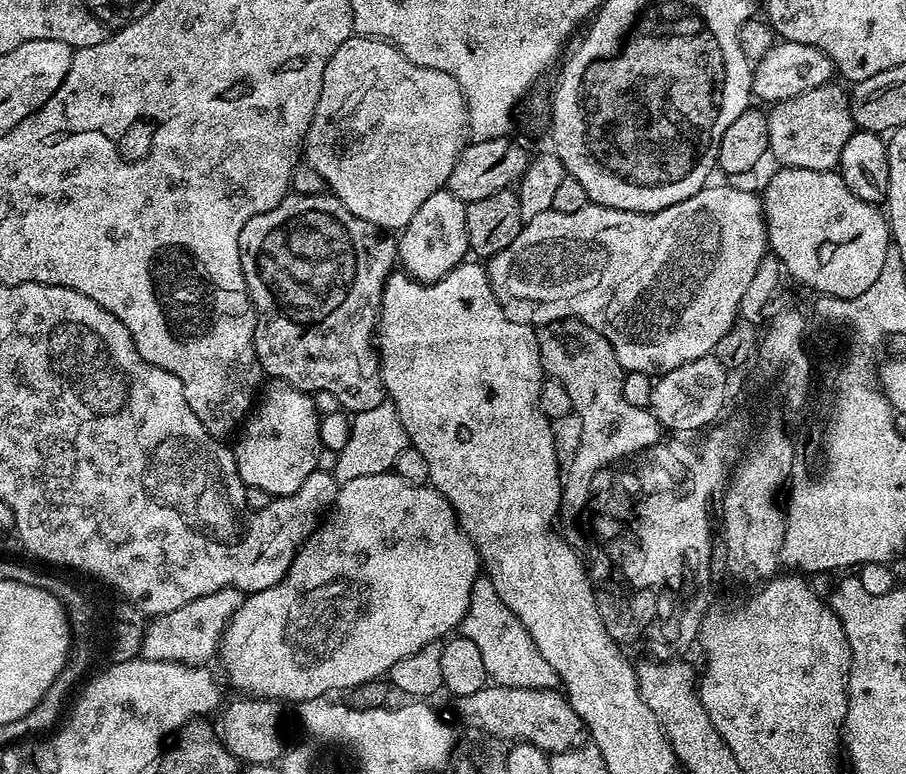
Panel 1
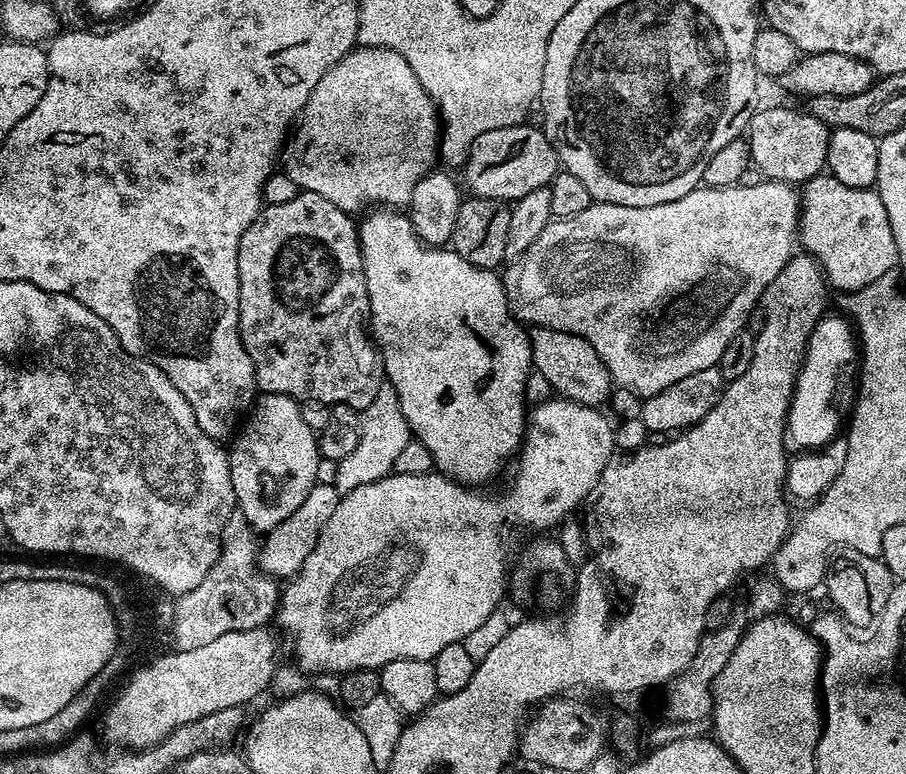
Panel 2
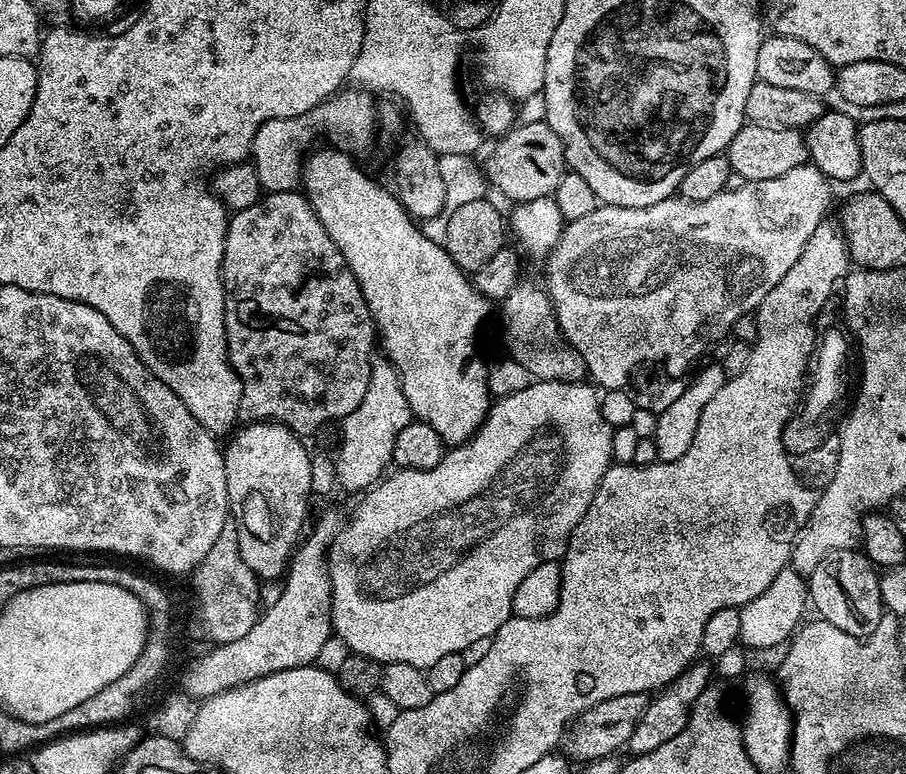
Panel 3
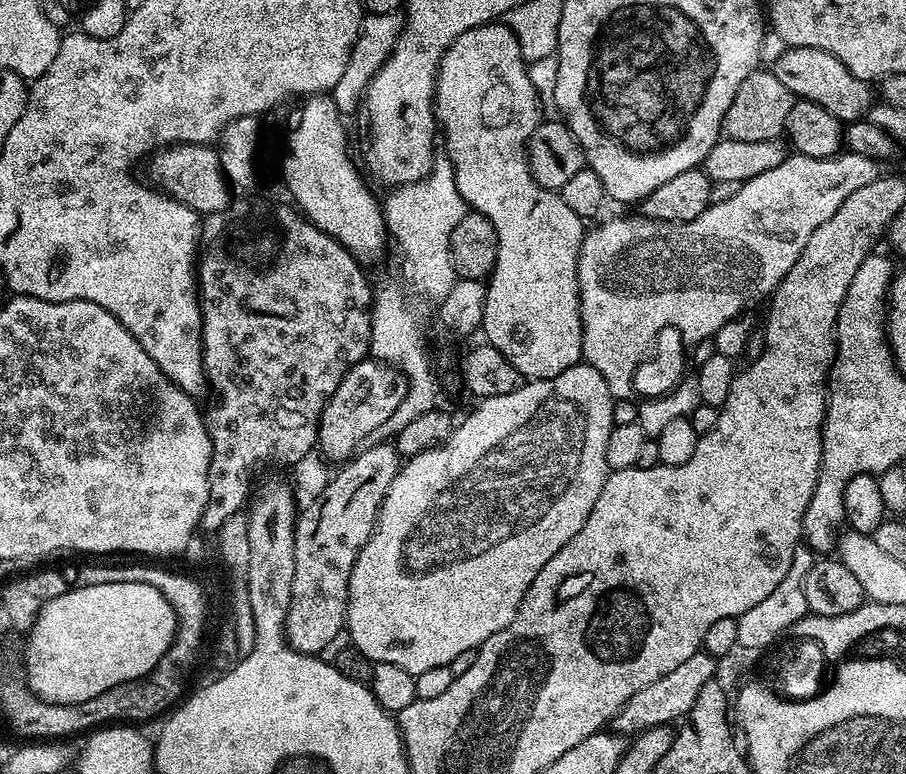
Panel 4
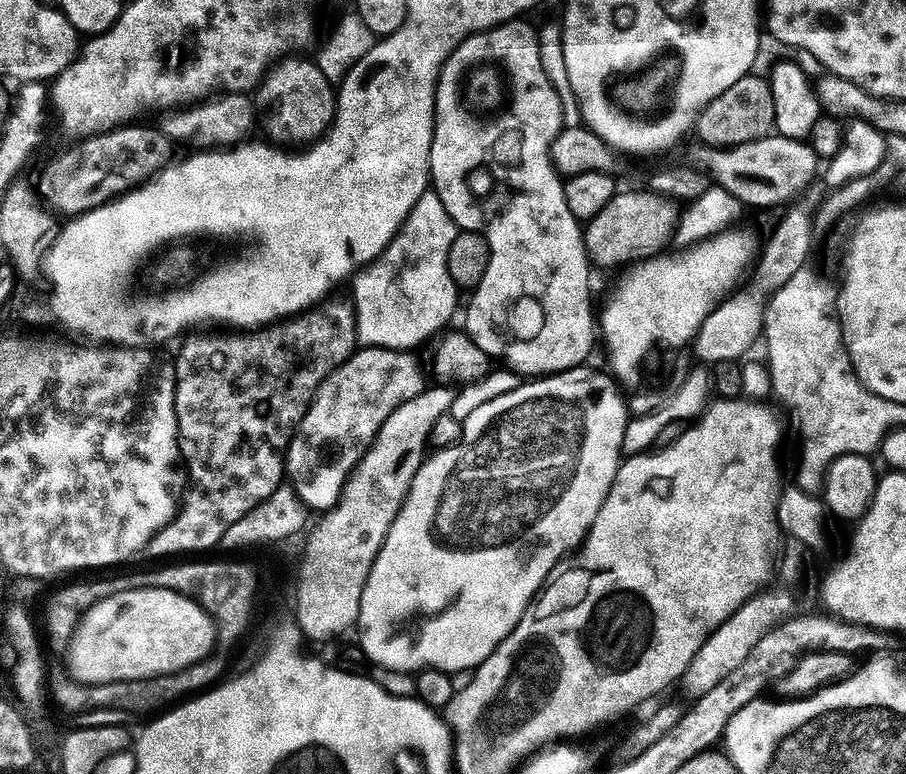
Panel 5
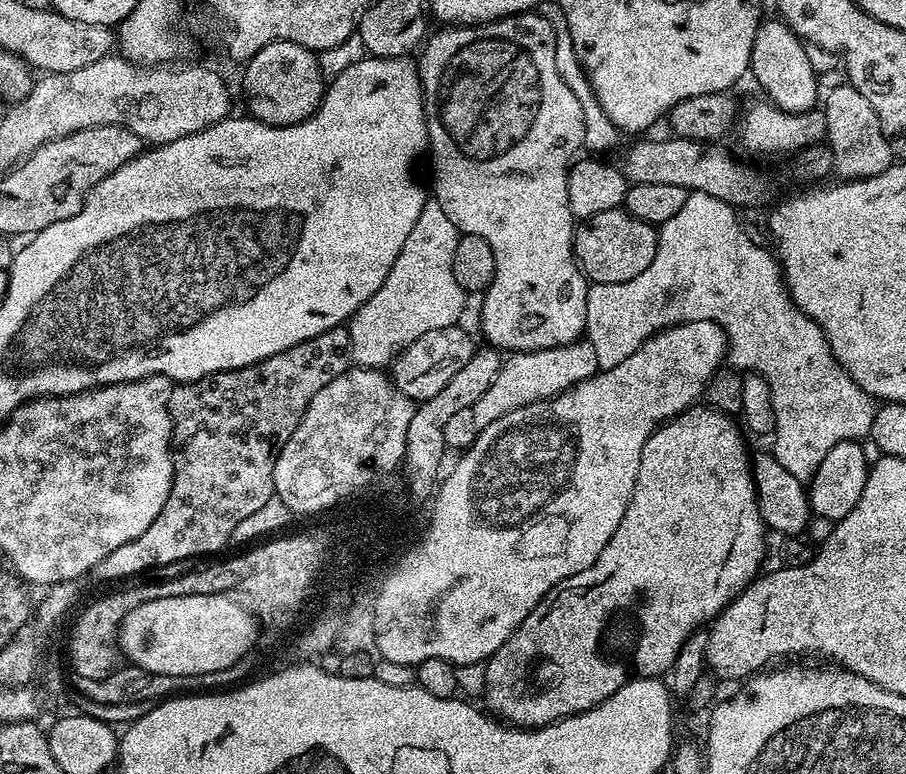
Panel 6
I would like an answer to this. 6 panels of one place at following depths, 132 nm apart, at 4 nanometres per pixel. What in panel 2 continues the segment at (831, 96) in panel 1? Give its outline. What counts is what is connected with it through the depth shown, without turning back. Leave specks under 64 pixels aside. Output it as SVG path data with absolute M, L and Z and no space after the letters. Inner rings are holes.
M764 108L752 115L752 121L746 129L746 139L750 146L752 163L758 169L760 167L761 177L772 182L791 184L793 186L803 185L804 181L821 175L828 163L828 137L830 129L818 118L814 118L811 111L799 112L796 108Z

